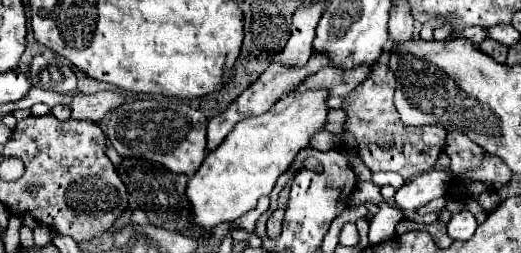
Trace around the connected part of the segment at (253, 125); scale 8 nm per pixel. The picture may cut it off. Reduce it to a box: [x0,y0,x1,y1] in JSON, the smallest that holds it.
[187,90,329,230]

